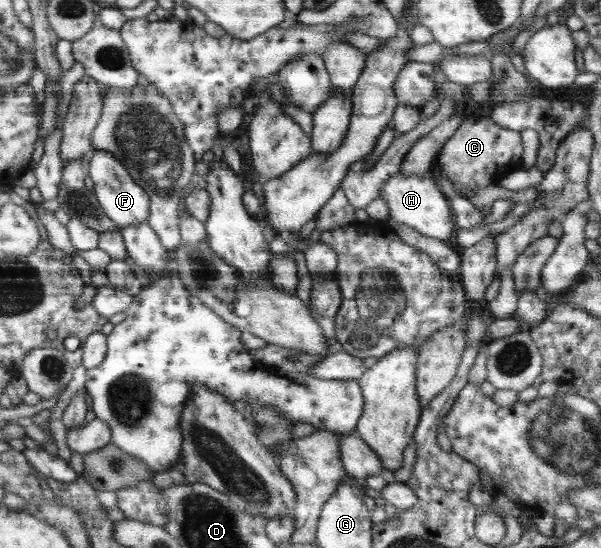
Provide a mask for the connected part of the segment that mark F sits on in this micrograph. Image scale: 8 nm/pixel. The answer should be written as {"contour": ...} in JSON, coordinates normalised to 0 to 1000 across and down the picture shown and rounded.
{"contour":[[[158,274],[148,296],[148,321],[156,332],[155,359],[165,369],[175,392],[201,414],[228,411],[246,403],[248,356],[218,325],[211,308],[196,288],[171,274]]]}

